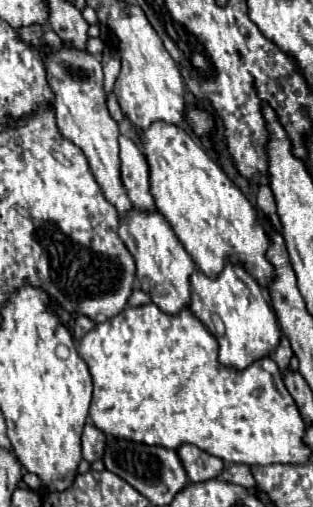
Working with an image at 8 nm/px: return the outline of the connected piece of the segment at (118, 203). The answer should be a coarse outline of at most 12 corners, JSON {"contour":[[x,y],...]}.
{"contour":[[47,55],[61,137],[87,157],[119,217],[119,127],[107,113],[99,57]]}

